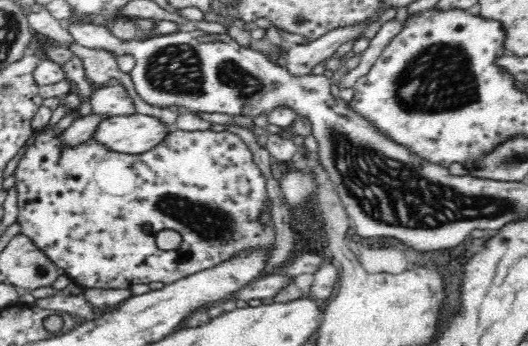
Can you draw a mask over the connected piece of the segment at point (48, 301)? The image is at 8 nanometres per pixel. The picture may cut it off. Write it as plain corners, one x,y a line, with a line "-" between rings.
56,292
52,296
36,299
34,304
44,310
68,312
83,322
94,319
93,306
88,303
82,292
79,295

